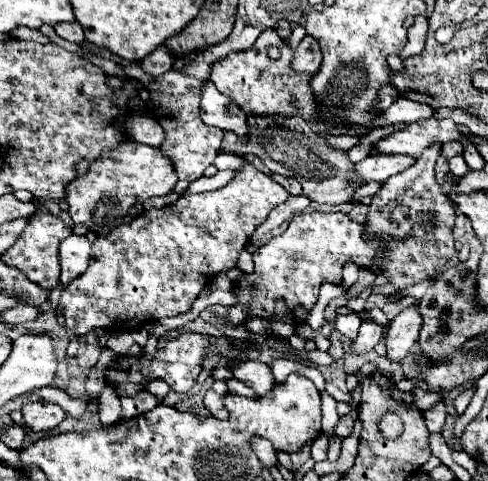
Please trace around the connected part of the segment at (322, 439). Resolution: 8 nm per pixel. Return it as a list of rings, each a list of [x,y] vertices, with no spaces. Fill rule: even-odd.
[[[319,436],[313,441],[311,449],[311,457],[315,462],[320,462],[327,459],[327,451],[329,446],[329,438],[327,436]]]

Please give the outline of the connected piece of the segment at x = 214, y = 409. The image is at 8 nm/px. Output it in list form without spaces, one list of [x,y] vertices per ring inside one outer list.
[[[207,390],[207,392],[205,392],[203,404],[205,404],[205,408],[207,408],[215,418],[219,418],[219,420],[227,420],[227,418],[229,418],[229,412],[227,412],[227,408],[225,408],[225,404],[223,404],[223,396],[215,394],[213,390]]]

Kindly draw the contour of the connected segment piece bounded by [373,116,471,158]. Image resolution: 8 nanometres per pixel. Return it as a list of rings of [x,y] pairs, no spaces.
[[[425,118],[409,124],[401,132],[393,132],[391,136],[383,138],[373,152],[377,154],[409,154],[419,156],[431,144],[447,144],[459,138],[471,138],[457,130],[453,120],[439,120],[439,118]]]

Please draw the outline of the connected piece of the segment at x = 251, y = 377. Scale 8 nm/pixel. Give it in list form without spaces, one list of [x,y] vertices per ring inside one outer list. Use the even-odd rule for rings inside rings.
[[[243,360],[237,366],[231,366],[231,372],[237,380],[251,386],[259,396],[267,394],[267,390],[271,390],[275,384],[271,368],[259,360]]]

